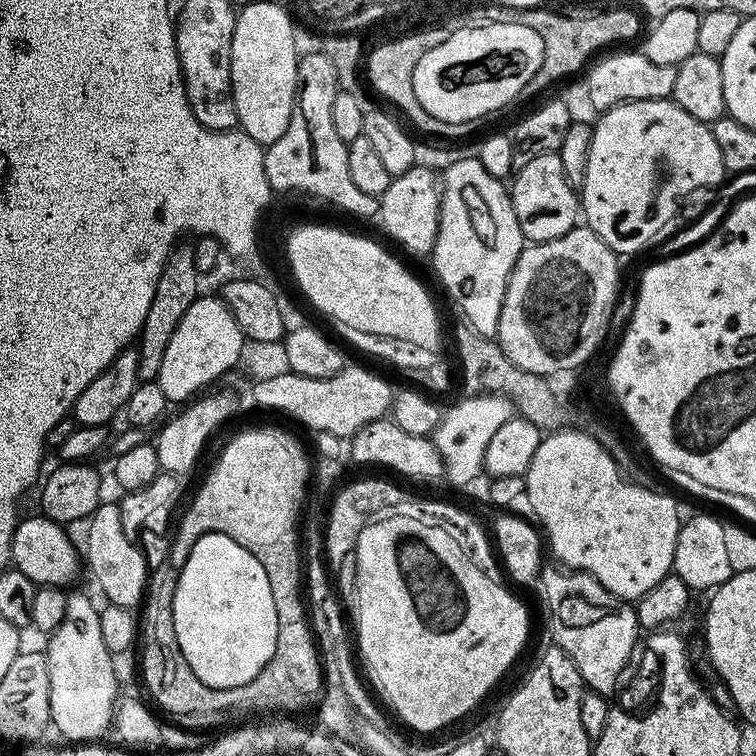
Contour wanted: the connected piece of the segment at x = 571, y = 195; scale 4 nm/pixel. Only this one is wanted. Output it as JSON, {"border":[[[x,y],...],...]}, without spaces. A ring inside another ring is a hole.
{"border":[[[557,153],[538,154],[538,158],[530,158],[526,166],[515,169],[510,180],[510,195],[525,241],[533,244],[550,242],[577,227],[578,192],[567,181],[562,158]]]}

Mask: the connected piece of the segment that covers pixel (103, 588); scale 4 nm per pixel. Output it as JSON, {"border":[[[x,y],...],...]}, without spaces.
{"border":[[[101,502],[94,510],[94,514],[88,517],[86,527],[88,533],[84,536],[82,552],[86,557],[86,568],[92,571],[101,594],[105,596],[103,599],[109,604],[135,609],[136,603],[144,596],[144,587],[146,589],[149,587],[150,564],[144,561],[144,556],[140,553],[141,545],[135,540],[126,538],[126,533],[122,531],[119,503]]]}

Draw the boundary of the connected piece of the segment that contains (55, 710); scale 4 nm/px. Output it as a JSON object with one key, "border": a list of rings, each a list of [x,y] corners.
{"border":[[[71,593],[64,620],[47,637],[46,659],[48,661],[48,715],[51,727],[57,728],[68,742],[96,742],[104,731],[109,731],[114,709],[118,703],[116,694],[116,668],[112,665],[113,653],[102,642],[100,608],[92,605],[92,600],[82,593]]]}

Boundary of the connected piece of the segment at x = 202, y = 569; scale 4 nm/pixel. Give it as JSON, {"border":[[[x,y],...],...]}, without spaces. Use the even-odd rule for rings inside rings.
{"border":[[[212,532],[198,538],[176,584],[173,634],[190,670],[206,686],[233,688],[250,683],[270,662],[278,642],[278,610],[274,610],[274,594],[270,594],[270,578],[266,578],[262,562],[226,534]]]}

